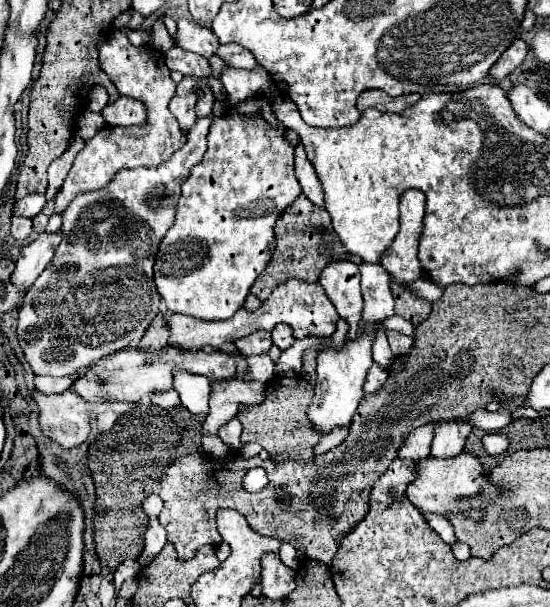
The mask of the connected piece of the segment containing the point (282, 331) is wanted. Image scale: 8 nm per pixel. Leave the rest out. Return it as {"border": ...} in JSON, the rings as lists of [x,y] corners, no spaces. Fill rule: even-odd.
{"border":[[[276,325],[272,329],[272,341],[274,345],[278,345],[280,349],[288,349],[292,343],[294,343],[294,335],[292,335],[292,329],[290,325]]]}

